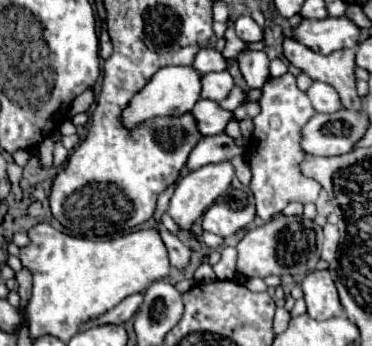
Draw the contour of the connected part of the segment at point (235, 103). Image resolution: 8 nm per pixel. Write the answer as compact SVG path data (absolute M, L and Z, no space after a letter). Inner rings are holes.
M234 86L234 88L232 88L232 92L228 94L228 98L220 102L220 106L222 106L222 108L226 108L226 110L236 110L240 104L244 104L244 100L246 100L246 98L248 98L248 96L246 96L246 92L244 92L240 86Z

